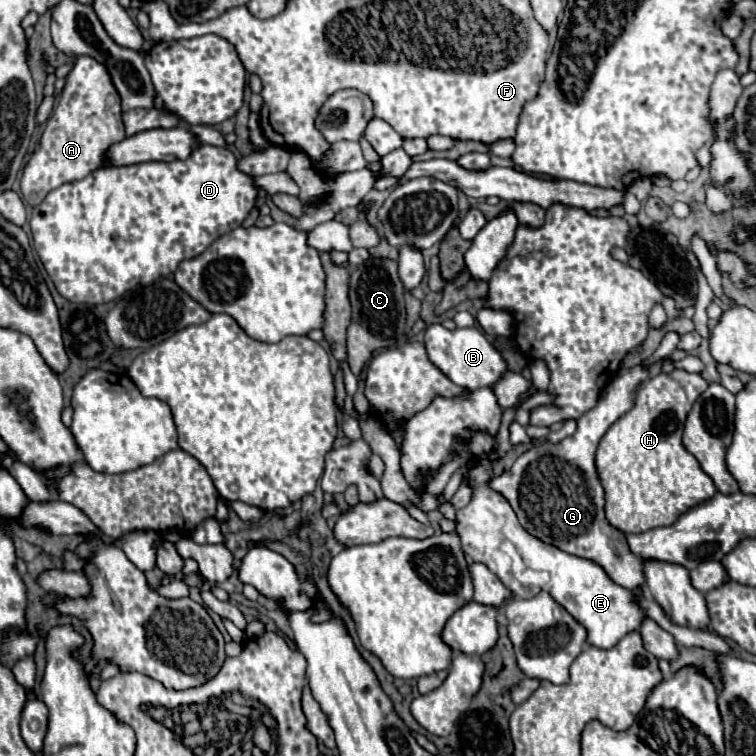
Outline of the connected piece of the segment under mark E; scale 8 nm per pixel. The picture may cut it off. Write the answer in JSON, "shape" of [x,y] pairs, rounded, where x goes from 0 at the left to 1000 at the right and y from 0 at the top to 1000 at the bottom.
{"shape":[[[644,604],[634,610],[636,612],[620,623],[620,636],[628,644],[628,657],[618,671],[604,676],[604,702],[615,734],[623,742],[639,742],[684,790],[697,792],[716,780],[729,787],[731,779],[731,792],[776,832],[776,848],[792,858],[808,858],[829,837],[843,835],[856,816],[845,798],[848,782],[835,782],[816,774],[808,769],[800,753],[782,739],[753,734],[731,721],[713,716],[710,710],[702,710],[687,694],[673,663],[652,647],[644,647],[644,636],[652,631],[652,612]]]}

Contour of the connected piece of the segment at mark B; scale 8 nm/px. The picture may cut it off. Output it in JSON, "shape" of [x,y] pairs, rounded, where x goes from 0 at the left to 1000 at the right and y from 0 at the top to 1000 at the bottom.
{"shape":[[[573,427],[562,435],[562,462],[578,488],[583,488],[604,509],[612,509],[623,517],[652,509],[671,491],[671,483],[657,467],[657,462],[642,448],[642,443],[631,433],[594,438],[586,430]]]}

